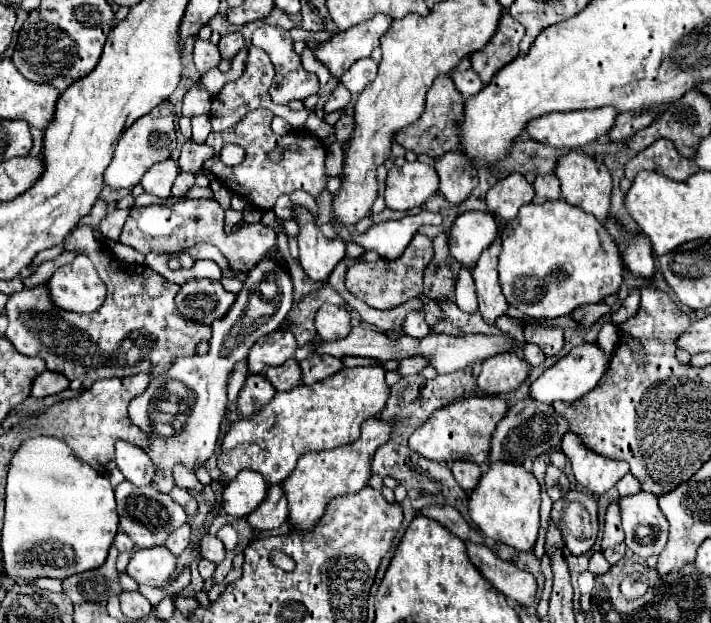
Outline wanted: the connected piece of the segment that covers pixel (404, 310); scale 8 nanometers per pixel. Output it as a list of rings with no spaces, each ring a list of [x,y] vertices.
[[[352,296],[350,300],[346,300],[346,304],[348,304],[350,308],[354,308],[354,310],[362,316],[364,322],[376,326],[378,330],[392,330],[392,328],[398,330],[398,328],[404,324],[404,316],[408,316],[408,312],[412,312],[412,310],[424,312],[424,302],[422,302],[420,298],[412,298],[412,300],[406,302],[404,306],[394,308],[394,310],[384,310],[384,312],[366,306],[366,304],[364,304],[362,300],[358,300],[356,296]]]

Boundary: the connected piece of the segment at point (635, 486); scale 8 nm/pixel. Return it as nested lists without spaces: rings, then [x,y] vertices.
[[[628,472],[618,484],[616,484],[616,490],[620,496],[632,496],[632,494],[638,494],[640,492],[640,482]]]

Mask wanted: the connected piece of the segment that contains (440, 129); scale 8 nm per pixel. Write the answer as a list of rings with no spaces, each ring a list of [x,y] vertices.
[[[440,74],[428,90],[426,108],[424,108],[422,116],[414,124],[410,124],[408,128],[400,130],[396,134],[396,142],[402,144],[406,150],[412,150],[416,154],[428,154],[432,158],[438,158],[446,152],[454,152],[454,150],[458,150],[458,126],[456,126],[456,122],[460,120],[462,114],[464,114],[464,98],[454,88],[452,80],[446,74]]]

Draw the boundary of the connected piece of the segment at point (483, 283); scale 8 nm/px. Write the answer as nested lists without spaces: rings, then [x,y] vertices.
[[[496,240],[488,250],[482,252],[478,264],[472,270],[476,280],[476,294],[480,302],[480,314],[488,324],[494,324],[500,316],[508,312],[508,302],[504,300],[500,282],[498,282],[498,254],[500,254],[500,240]]]

